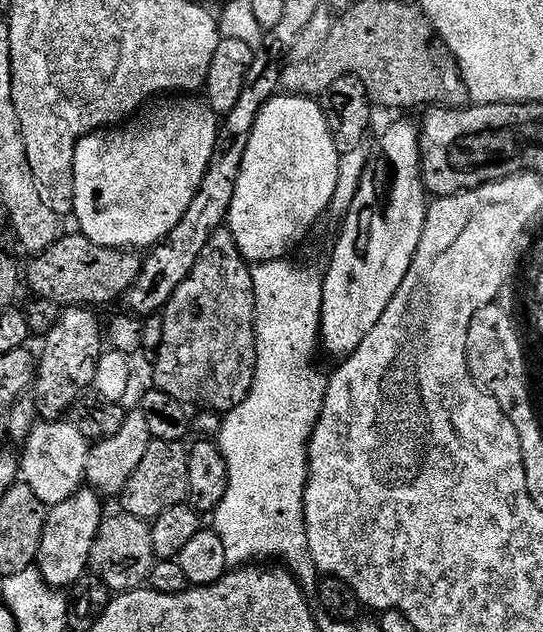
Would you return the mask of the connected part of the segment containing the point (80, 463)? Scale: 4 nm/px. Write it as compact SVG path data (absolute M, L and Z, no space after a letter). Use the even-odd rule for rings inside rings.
M38 422L30 429L30 436L24 442L26 448L20 452L21 479L40 498L40 502L53 506L72 498L83 487L86 478L86 463L91 445L84 438L77 423Z

